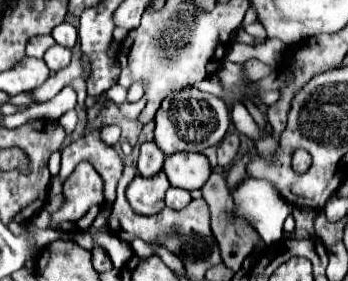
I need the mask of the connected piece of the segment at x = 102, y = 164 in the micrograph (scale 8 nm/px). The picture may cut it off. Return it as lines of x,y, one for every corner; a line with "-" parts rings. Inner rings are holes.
93,129
91,133
63,147
59,177
65,181
81,161
89,161
101,175
101,179
105,181
105,201
111,205
115,201
115,187
123,171
123,161
117,149
101,141
99,129

